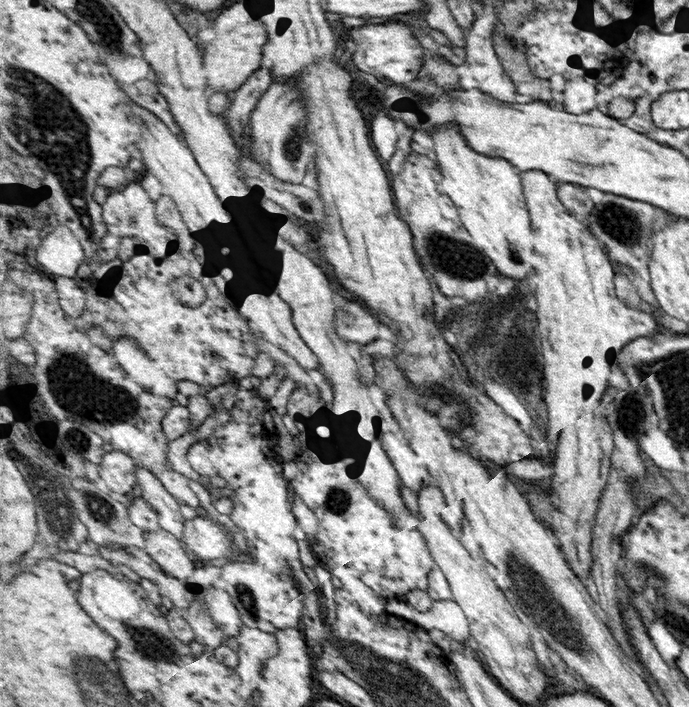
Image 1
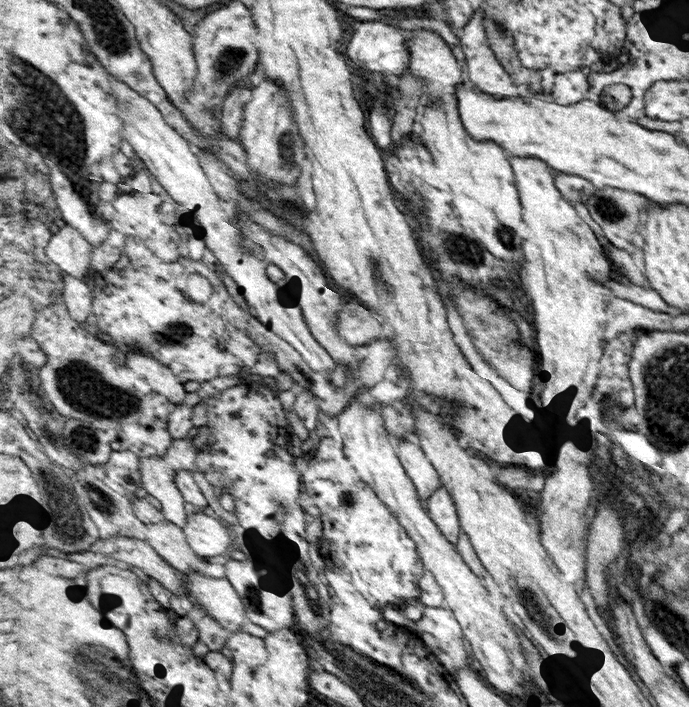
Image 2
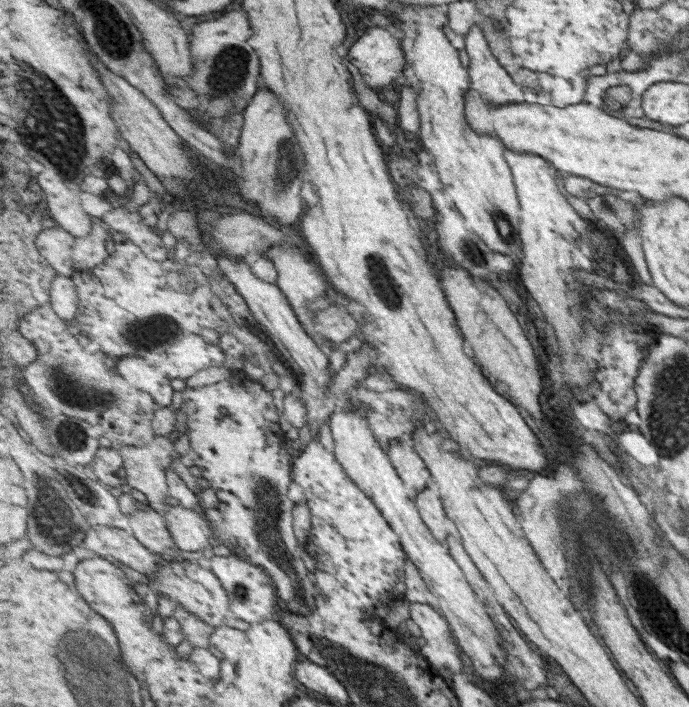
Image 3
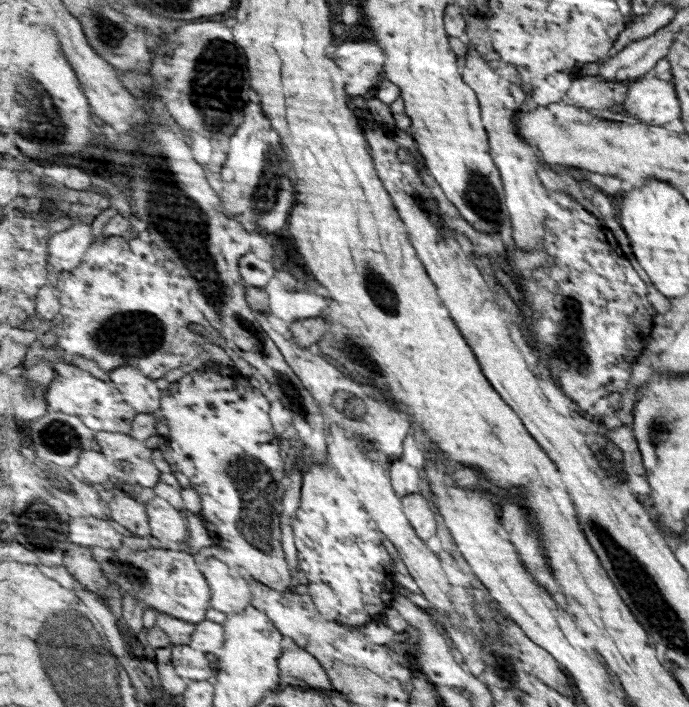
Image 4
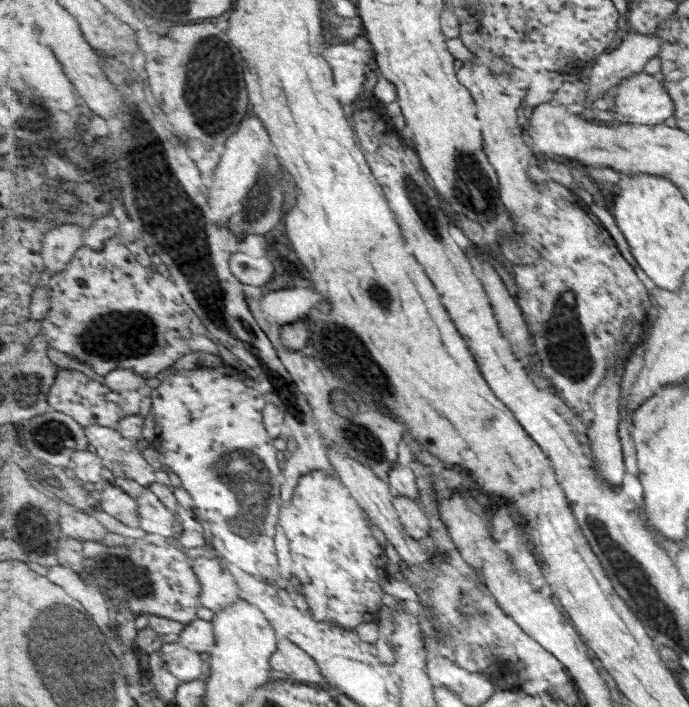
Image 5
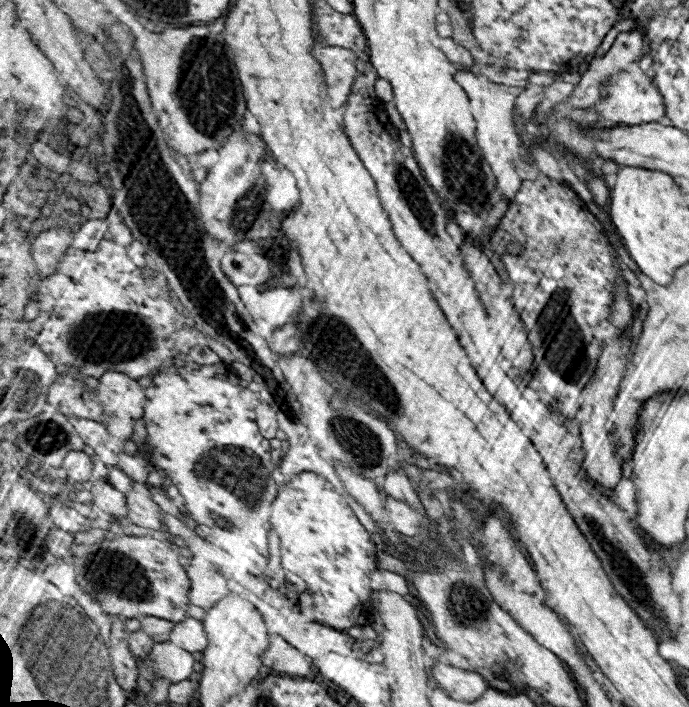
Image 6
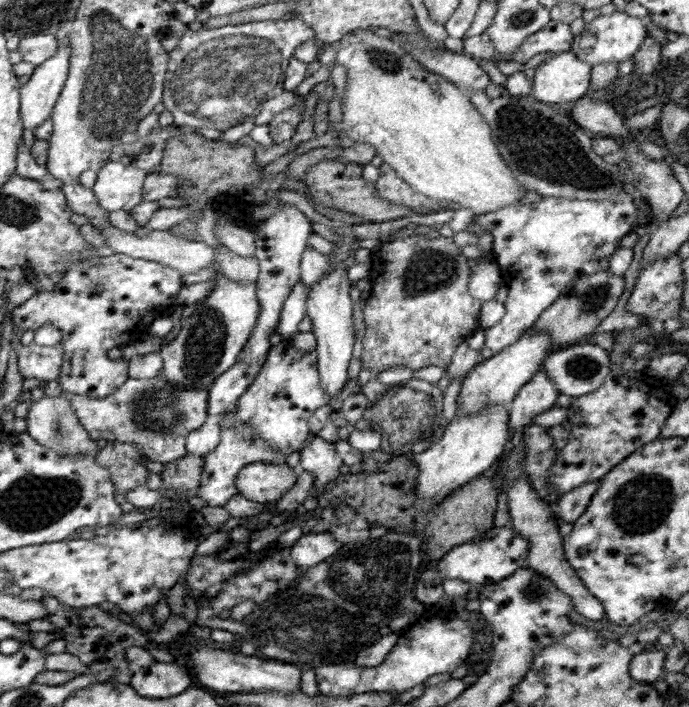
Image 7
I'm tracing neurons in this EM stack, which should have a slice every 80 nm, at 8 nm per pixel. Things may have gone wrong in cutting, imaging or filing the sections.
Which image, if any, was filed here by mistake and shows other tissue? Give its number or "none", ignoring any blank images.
7

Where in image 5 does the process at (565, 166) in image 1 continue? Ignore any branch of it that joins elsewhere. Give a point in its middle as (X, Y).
(632, 149)

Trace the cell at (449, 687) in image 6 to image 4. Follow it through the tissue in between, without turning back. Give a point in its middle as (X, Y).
(433, 649)

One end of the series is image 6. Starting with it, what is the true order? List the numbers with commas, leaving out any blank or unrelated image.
6, 5, 4, 3, 2, 1

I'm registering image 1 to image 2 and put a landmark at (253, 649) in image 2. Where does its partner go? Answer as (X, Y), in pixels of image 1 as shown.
(253, 642)

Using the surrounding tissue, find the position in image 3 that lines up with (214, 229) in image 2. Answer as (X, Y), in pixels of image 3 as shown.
(207, 226)

